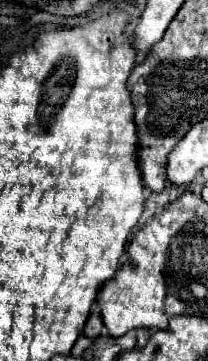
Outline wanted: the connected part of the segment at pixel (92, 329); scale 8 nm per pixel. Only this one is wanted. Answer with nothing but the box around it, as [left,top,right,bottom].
[83,304,103,338]

